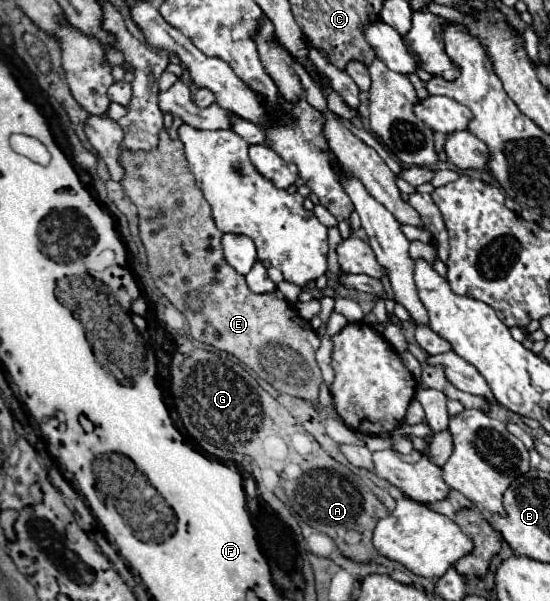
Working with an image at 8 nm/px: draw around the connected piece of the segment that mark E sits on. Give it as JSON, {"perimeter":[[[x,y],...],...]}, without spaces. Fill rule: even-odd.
{"perimeter":[[[163,129],[159,135],[159,145],[153,151],[123,151],[119,161],[125,167],[121,185],[125,187],[129,199],[139,207],[139,233],[147,251],[149,271],[153,275],[155,287],[187,317],[191,337],[195,341],[235,355],[279,393],[315,401],[319,395],[319,385],[323,381],[321,369],[315,363],[315,353],[319,349],[317,333],[313,331],[309,321],[301,319],[297,311],[287,305],[285,299],[249,291],[245,277],[225,263],[221,251],[223,233],[217,231],[211,207],[201,195],[201,189],[195,185],[195,179],[187,167],[183,143],[179,139],[171,139],[169,131]]]}

